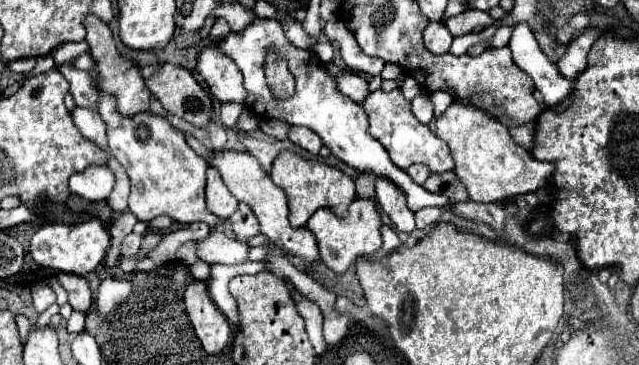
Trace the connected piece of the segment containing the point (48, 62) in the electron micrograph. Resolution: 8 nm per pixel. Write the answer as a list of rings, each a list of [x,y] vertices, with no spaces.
[[[52,55],[42,57],[42,59],[38,59],[38,61],[36,61],[36,67],[34,67],[32,71],[22,73],[22,79],[30,79],[30,77],[34,77],[34,75],[38,75],[38,73],[44,73],[44,71],[52,69],[54,65],[56,65],[56,63],[54,63],[54,57],[52,57]]]

